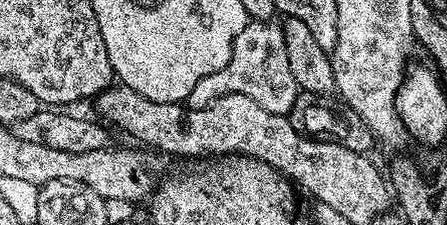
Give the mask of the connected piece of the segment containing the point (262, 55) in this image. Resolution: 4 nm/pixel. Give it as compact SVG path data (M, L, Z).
M251 20L245 28L241 28L237 40L233 40L229 64L225 64L221 72L213 72L213 76L197 80L193 92L189 92L186 105L196 110L213 104L221 96L240 94L257 100L257 104L269 112L290 115L299 93L300 88L293 80L293 72L289 68L289 55L285 53L282 25L275 20Z

